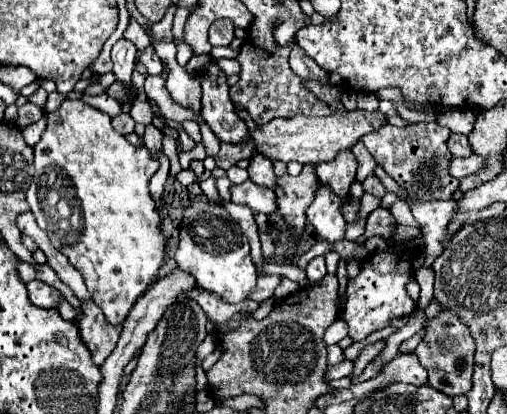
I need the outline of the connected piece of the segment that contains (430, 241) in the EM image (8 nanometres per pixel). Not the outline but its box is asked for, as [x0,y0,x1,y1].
[411,201,459,266]

